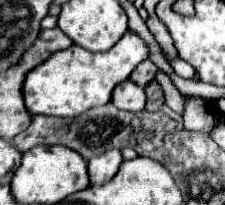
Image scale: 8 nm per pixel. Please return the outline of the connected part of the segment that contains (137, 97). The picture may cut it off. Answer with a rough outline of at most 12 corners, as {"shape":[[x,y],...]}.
{"shape":[[122,81],[112,103],[124,111],[142,111],[146,93],[132,81]]}

